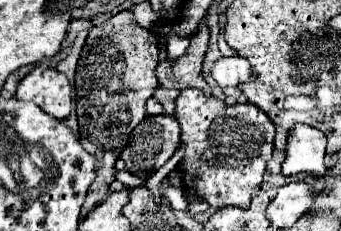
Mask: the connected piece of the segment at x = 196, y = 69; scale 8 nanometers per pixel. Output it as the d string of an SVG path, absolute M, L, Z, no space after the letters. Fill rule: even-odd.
M202 24L200 30L190 40L190 46L182 58L178 58L176 62L164 60L156 66L158 82L164 88L178 88L178 90L198 88L206 96L210 96L210 86L202 76L202 60L208 50L208 38L210 38L210 28L208 24Z

